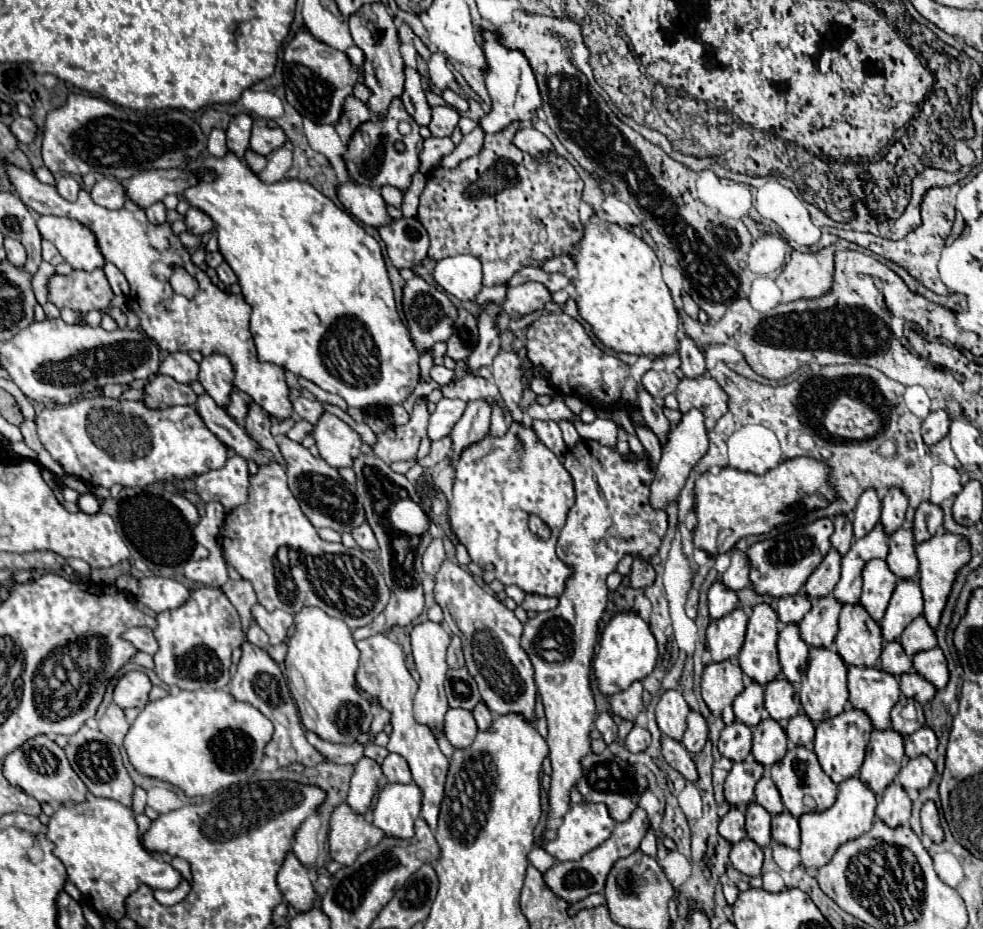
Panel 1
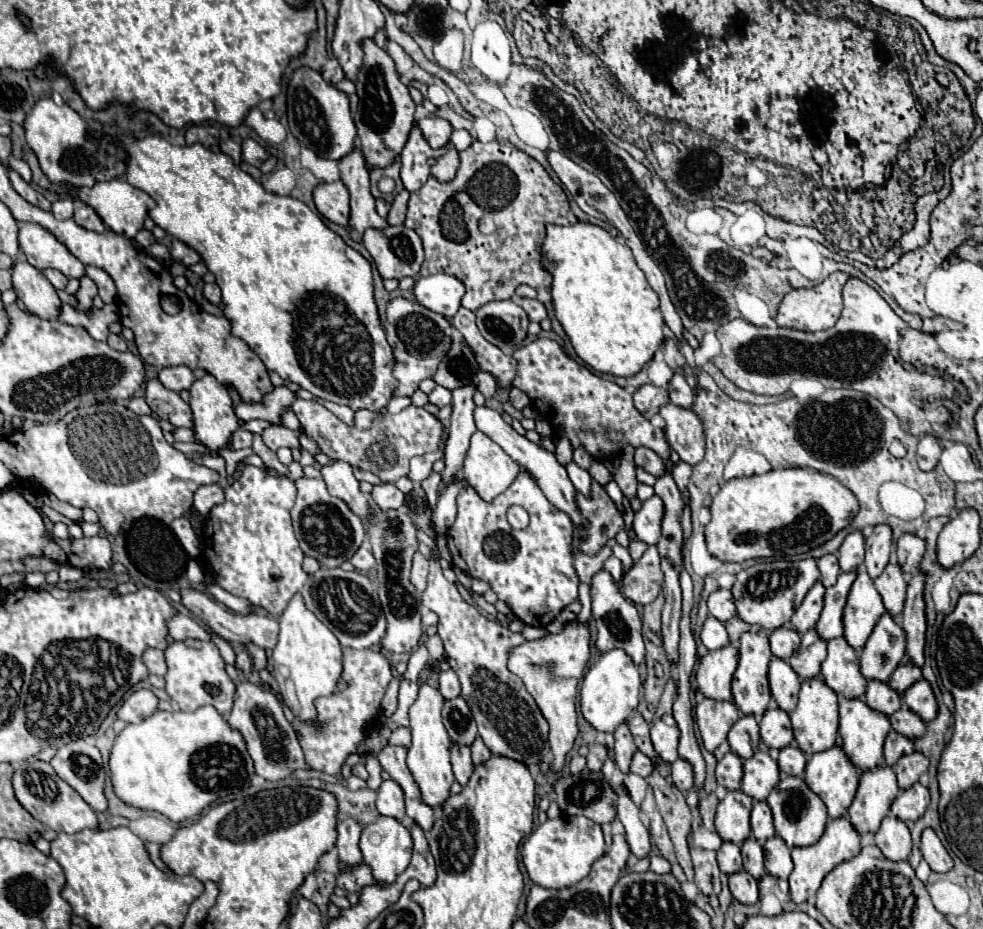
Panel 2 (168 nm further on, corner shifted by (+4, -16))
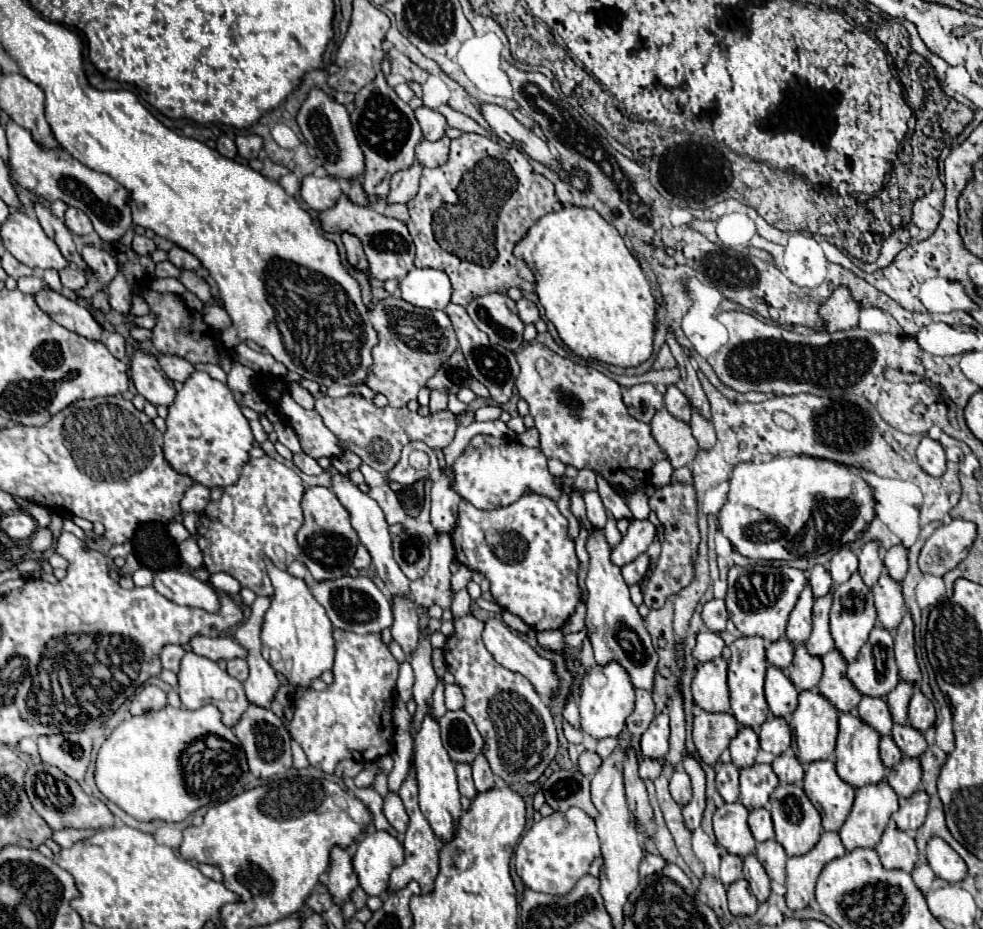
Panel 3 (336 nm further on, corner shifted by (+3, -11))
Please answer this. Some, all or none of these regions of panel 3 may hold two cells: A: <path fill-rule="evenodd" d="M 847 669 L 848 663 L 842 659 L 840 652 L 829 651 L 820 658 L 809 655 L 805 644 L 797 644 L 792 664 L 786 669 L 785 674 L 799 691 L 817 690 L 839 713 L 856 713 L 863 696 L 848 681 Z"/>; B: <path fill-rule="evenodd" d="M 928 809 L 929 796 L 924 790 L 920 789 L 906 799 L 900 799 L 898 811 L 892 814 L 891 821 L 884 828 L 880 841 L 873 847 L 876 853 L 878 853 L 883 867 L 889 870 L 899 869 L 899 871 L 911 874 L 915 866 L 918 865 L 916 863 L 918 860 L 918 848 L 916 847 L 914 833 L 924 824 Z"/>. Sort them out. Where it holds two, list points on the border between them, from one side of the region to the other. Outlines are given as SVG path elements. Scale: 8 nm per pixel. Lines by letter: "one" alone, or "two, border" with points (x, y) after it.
A: two, border (821, 658), (822, 671), (817, 682), (817, 689)
B: two, border (891, 820), (901, 830), (908, 831), (913, 835)

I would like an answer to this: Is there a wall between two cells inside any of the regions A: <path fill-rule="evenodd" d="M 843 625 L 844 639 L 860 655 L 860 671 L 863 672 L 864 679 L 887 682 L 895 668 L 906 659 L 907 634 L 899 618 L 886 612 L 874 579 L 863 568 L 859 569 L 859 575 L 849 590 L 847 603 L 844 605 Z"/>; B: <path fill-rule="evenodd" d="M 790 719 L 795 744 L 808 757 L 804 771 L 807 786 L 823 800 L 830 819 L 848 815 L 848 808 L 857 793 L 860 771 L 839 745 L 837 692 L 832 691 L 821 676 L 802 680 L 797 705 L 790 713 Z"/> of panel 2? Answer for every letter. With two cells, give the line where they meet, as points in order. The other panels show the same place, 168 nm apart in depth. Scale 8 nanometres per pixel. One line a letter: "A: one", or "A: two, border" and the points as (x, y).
A: two, border (885, 610), (874, 625), (859, 653)
B: two, border (838, 744), (826, 750), (816, 751), (809, 757)

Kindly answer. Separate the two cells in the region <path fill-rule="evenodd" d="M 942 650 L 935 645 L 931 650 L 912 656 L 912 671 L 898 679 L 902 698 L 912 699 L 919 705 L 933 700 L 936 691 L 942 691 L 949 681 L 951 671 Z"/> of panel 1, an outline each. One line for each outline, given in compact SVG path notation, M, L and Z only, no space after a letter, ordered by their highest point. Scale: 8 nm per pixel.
M935 645L931 650L918 652L918 655L912 656L912 671L927 680L928 684L935 687L935 691L942 691L947 686L951 674L945 658L942 650Z
M915 671L903 675L898 679L902 698L905 700L912 699L919 705L926 705L931 702L935 696L935 687L927 683L927 680L921 678Z

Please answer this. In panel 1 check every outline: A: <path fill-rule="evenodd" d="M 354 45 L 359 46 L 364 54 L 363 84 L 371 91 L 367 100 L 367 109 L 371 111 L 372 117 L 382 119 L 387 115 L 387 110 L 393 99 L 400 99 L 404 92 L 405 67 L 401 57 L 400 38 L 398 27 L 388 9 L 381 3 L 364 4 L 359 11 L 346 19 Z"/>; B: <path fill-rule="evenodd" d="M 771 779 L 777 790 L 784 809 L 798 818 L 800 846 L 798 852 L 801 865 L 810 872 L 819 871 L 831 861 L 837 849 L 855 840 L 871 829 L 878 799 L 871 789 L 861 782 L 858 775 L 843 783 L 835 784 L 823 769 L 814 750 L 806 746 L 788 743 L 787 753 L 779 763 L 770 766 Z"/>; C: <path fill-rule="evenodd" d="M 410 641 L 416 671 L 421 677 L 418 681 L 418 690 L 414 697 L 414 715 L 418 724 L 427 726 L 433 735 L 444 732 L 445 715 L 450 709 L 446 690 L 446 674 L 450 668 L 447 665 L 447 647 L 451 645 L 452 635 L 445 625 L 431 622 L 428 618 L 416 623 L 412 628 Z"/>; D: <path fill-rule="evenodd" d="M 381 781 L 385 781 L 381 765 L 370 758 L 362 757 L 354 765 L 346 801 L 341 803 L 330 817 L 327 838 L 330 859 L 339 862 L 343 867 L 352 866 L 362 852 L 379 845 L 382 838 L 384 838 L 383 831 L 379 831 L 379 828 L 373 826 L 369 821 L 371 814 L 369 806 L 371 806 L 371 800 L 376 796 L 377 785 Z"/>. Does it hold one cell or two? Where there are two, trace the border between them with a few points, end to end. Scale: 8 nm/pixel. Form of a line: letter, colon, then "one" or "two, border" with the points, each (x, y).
A: one
B: two, border (838, 784), (834, 801), (828, 808), (823, 811), (806, 813), (798, 818)
C: one
D: two, border (345, 801), (356, 814), (368, 818)

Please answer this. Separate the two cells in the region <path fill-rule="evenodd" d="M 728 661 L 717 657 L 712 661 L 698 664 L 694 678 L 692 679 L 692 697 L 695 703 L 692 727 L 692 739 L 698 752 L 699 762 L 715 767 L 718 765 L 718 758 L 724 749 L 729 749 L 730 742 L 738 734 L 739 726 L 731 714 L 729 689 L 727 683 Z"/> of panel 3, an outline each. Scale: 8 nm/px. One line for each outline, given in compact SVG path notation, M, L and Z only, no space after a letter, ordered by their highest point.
M722 656L697 665L691 683L696 709L731 714L727 671L728 661Z
M696 709L694 712L692 739L698 752L699 762L715 767L724 749L738 734L739 726L732 714L707 713Z

